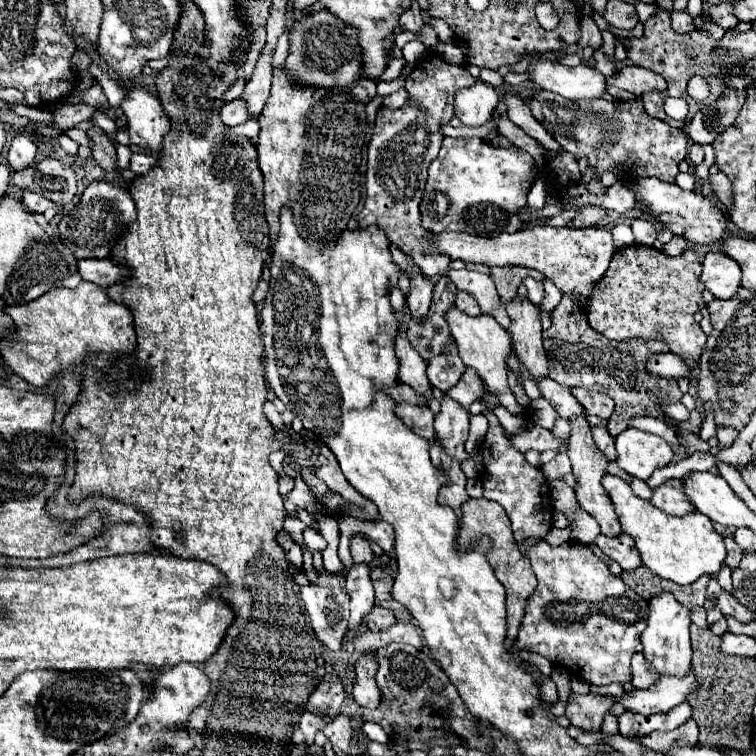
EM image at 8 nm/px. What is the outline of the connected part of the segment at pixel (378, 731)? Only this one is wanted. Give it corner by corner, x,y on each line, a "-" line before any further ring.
364,723
362,731
364,731
364,735
366,735
370,741
376,741
376,743
388,743
388,741
390,741
388,735
384,733
384,729
382,729
380,725
376,725
376,723

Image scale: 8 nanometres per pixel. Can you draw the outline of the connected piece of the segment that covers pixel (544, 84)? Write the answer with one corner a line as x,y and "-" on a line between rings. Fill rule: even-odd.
532,61
528,65
528,77
540,89
558,93
566,99
596,99
606,89
606,79
598,71
586,65
568,67
558,61

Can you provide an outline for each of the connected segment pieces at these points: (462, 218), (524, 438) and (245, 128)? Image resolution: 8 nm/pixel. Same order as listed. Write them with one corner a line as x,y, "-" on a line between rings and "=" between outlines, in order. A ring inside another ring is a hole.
444,137
442,147
438,157
430,163
428,169
428,183
424,189
424,197
420,203
420,213
422,213
422,227
430,233
442,233
442,231
466,231
474,235
496,235
500,231
506,233
516,233
522,227
522,221
518,219
520,209
526,205
526,193
532,187
534,181
534,159
518,149
500,149
492,147
490,143
482,139
454,139
454,137
-
436,193
446,195
448,207
442,211
442,215
436,209
=
538,425
532,427
532,429
528,429
528,431
522,431
522,433
518,433
518,435
512,435
512,445
514,445
518,451
522,451
522,453
526,453
526,451
530,451
530,449
546,451
546,449
558,449
558,447
560,447
562,451
566,451
566,441
562,443
562,441
554,439
548,429
538,427
=
252,119
252,121
246,121
244,125
232,127
232,131
234,131
236,135
244,135
244,137
248,137
248,139
256,139
258,133
260,133
260,125

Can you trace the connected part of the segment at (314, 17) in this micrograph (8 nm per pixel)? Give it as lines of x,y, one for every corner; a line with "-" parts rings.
328,9
316,11
302,21
296,21
290,31
290,55
286,57
286,69
298,83
310,83
312,87
346,87
362,79
362,47
356,39
352,25
342,23

